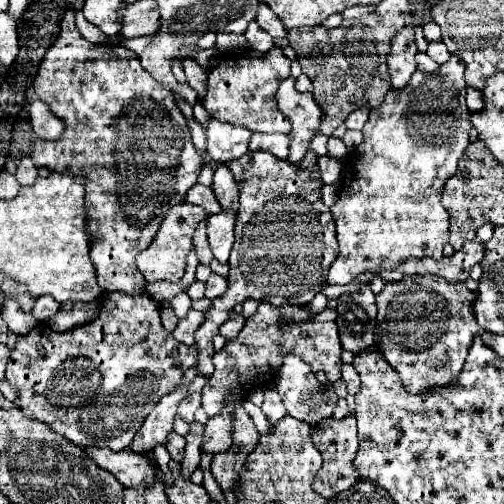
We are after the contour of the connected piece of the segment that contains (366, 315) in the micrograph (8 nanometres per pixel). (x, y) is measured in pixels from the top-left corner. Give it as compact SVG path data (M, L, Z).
M361 285L357 293L339 297L337 325L341 331L341 345L347 351L359 353L375 345L375 329L365 329L377 315L375 295L369 285Z

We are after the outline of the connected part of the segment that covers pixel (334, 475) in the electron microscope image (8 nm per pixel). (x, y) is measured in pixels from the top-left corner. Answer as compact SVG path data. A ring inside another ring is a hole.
M347 415L345 419L337 421L333 417L329 419L323 419L319 425L317 425L317 431L311 433L311 439L315 443L315 447L319 449L319 453L323 455L323 467L321 471L317 473L315 481L313 481L313 489L323 495L325 499L331 499L333 495L349 489L355 481L359 481L359 475L353 467L353 459L355 459L355 453L359 449L359 443L357 443L357 421L355 421L355 415Z

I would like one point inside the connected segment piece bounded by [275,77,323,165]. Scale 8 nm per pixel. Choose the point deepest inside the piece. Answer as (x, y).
(304, 114)

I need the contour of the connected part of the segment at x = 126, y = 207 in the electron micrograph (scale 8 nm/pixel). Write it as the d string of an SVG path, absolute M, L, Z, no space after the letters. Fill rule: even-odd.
M73 9L65 11L61 17L59 35L51 41L51 45L39 65L35 89L39 97L49 105L49 109L65 121L65 135L57 141L37 139L31 159L37 167L61 171L63 157L63 173L79 175L85 179L87 235L99 287L103 291L121 291L129 295L143 293L147 281L135 267L135 255L153 241L159 223L167 215L169 205L181 203L187 189L197 183L197 175L203 167L201 155L191 141L191 133L187 129L183 113L175 105L173 93L163 89L163 85L159 85L159 81L155 81L141 67L133 51L121 45L89 43L75 25Z

